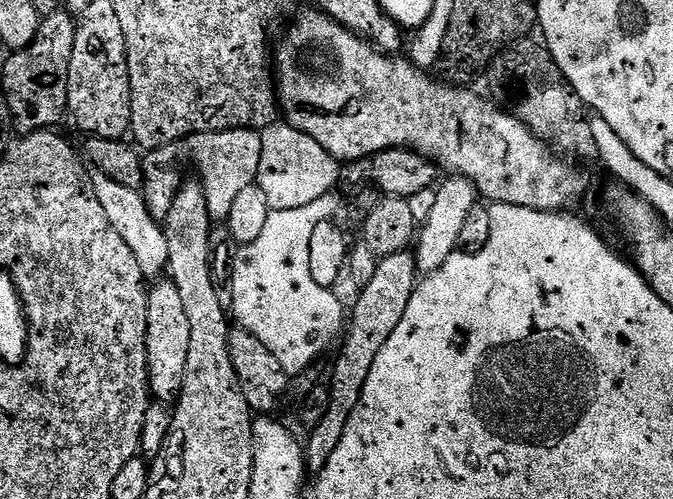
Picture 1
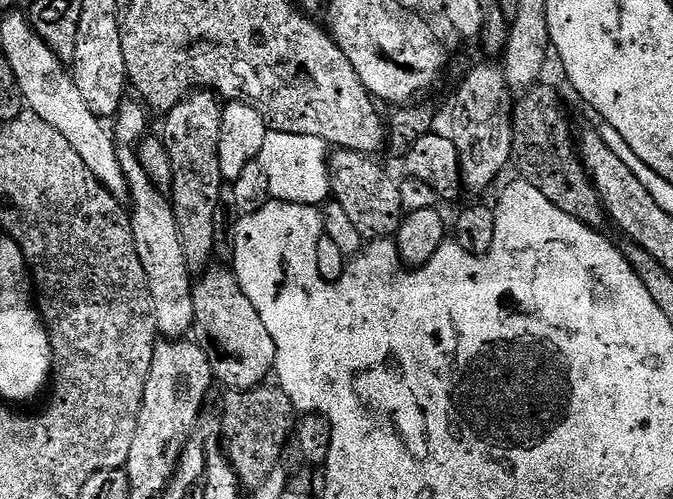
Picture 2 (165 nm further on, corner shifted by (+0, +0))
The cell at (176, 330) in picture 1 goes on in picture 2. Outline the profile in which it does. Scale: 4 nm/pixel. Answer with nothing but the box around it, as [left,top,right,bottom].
[114,103,194,338]

